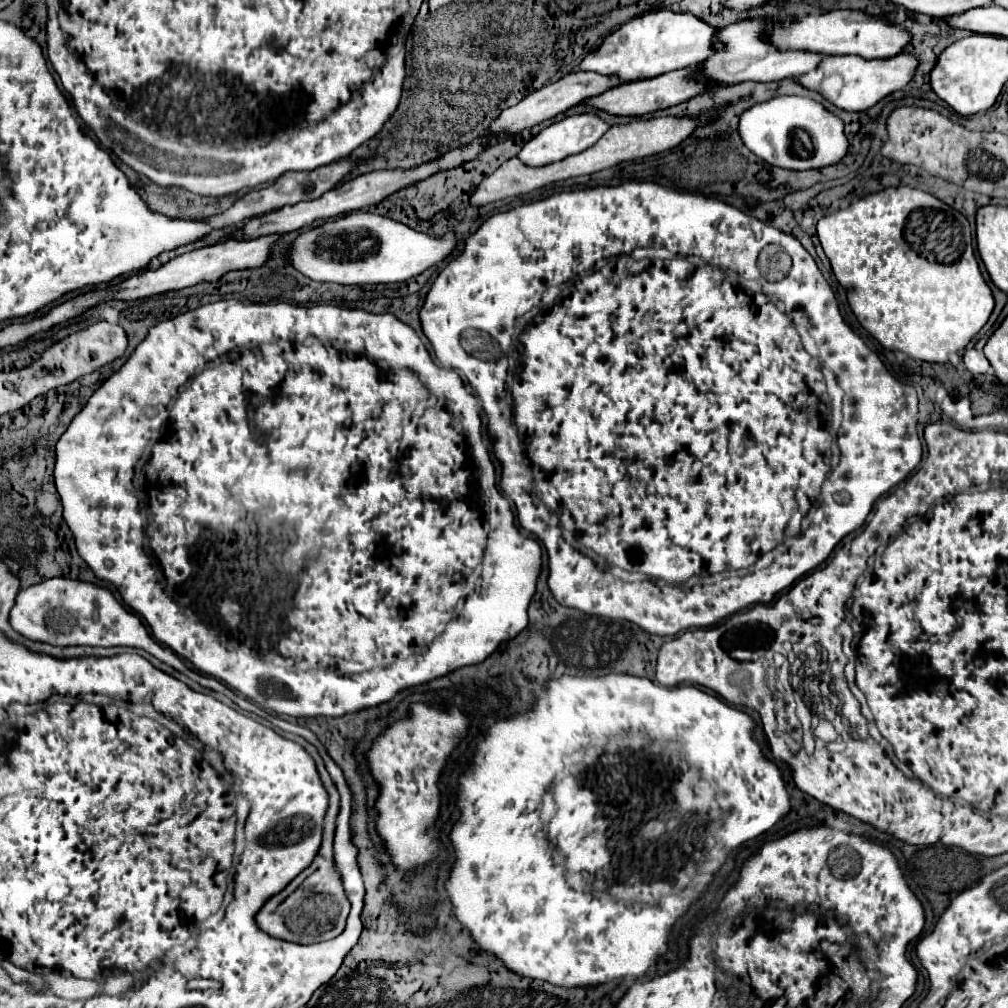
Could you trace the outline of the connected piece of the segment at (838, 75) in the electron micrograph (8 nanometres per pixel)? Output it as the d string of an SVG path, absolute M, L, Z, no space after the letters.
M901 53L891 59L863 59L859 55L841 55L841 57L837 55L827 57L815 71L801 75L799 81L801 85L821 93L825 99L829 99L833 105L841 109L865 111L883 97L905 89L913 79L917 65L919 61L909 53Z

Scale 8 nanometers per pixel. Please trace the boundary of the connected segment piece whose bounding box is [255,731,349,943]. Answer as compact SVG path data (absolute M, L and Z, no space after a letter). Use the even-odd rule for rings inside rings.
M279 731L283 737L299 743L309 755L315 755L315 763L317 763L317 773L319 773L319 779L329 795L329 807L327 807L327 813L325 813L325 827L323 827L323 841L321 841L321 849L323 849L323 859L321 859L321 865L279 905L275 907L273 911L259 911L255 915L255 923L261 931L265 931L267 935L273 935L277 939L285 939L285 941L293 941L293 943L319 943L319 941L329 941L333 937L337 937L343 929L345 929L345 919L349 915L349 901L345 897L345 891L343 891L343 885L341 885L341 879L339 879L339 873L335 871L333 867L333 833L335 833L335 817L337 817L337 811L339 811L339 793L329 777L329 773L325 771L325 765L323 765L323 759L319 757L317 749L307 743L303 737L297 737L297 735L291 735L291 733L285 733L285 731Z

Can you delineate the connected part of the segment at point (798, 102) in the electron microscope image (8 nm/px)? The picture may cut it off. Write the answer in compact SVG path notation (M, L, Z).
M797 95L777 97L745 111L739 121L739 135L743 143L769 165L795 171L835 165L847 155L849 149L845 123L819 101Z

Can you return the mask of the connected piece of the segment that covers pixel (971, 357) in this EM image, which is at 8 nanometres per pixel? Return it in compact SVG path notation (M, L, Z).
M967 349L963 355L963 362L973 376L984 374L989 369L987 357L976 349Z

